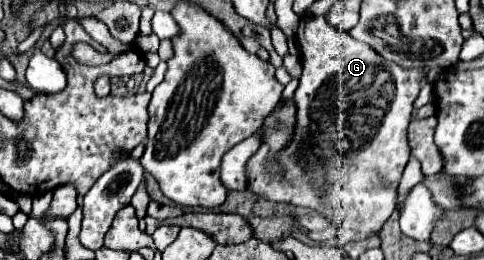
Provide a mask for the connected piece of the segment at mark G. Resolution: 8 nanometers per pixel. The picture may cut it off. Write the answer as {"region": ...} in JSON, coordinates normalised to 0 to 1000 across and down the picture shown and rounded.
{"region":[[[674,62],[620,69],[612,154],[624,177],[628,277],[607,362],[607,531],[599,538],[599,562],[574,592],[583,677],[558,669],[558,654],[541,638],[541,623],[550,623],[550,592],[558,592],[558,562],[541,554],[512,623],[512,731],[566,777],[599,777],[607,792],[645,800],[665,831],[686,838],[686,862],[698,877],[702,931],[744,931],[764,900],[781,900],[818,800],[818,723],[847,608],[839,500],[851,462],[851,400],[868,354],[876,269],[839,269],[793,231],[752,162],[736,162],[719,131],[686,108]]]}

